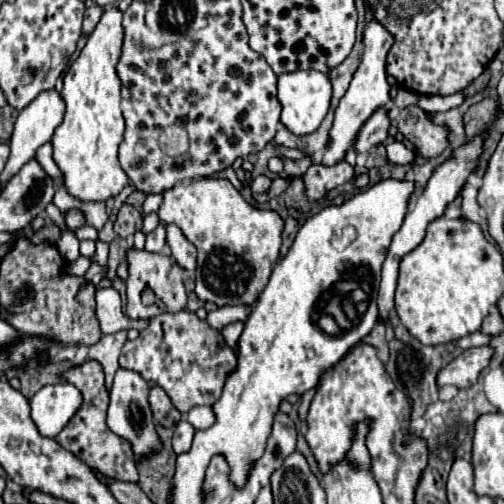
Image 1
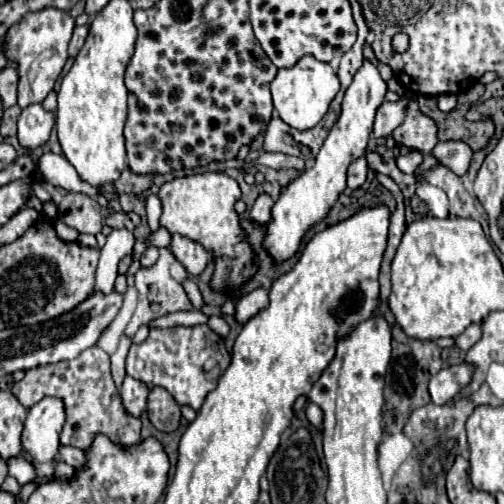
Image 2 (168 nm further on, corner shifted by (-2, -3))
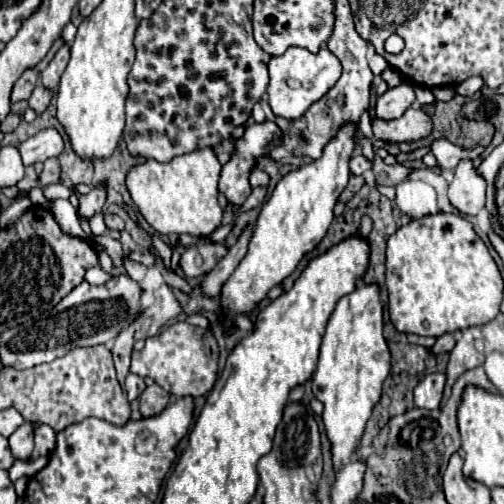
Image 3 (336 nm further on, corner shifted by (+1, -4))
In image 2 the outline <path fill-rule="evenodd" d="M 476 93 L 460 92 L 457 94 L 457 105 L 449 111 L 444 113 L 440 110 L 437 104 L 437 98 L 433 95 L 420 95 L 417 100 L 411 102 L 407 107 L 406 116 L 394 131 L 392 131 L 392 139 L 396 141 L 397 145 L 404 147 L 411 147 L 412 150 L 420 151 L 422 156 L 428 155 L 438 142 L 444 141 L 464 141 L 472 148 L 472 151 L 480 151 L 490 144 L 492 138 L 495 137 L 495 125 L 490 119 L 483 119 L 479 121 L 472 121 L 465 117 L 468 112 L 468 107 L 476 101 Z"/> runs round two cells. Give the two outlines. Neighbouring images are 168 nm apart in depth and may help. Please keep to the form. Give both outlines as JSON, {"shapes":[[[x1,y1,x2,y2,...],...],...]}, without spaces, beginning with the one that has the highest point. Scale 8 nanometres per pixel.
{"shapes":[[[460,92,457,94,457,105,444,113,437,104,437,98,433,95,417,96,417,105,420,111,431,117,437,126,437,139,444,141,464,141,472,148,472,151,480,151,490,144,495,137,495,125,490,119,472,121,465,117,468,107,476,101,476,93]],[[416,101,409,104,403,123,391,135,398,146,411,147,422,156,428,155,439,142,436,123,420,111]]]}

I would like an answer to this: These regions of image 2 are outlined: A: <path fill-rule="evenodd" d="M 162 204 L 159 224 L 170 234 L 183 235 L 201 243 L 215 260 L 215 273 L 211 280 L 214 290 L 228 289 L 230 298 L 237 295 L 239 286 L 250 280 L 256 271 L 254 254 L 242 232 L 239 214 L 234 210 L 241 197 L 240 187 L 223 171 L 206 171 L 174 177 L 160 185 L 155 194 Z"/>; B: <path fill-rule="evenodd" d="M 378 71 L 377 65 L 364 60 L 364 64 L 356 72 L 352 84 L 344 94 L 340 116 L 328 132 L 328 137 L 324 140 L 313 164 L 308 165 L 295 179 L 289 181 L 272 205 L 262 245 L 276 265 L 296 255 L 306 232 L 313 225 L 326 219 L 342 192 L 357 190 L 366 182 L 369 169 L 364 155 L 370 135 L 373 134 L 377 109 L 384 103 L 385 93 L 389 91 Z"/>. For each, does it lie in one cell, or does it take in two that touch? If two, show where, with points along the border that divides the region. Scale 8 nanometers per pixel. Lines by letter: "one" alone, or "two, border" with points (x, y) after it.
A: one
B: two, border (363, 156), (357, 158), (346, 169), (346, 187), (348, 190)

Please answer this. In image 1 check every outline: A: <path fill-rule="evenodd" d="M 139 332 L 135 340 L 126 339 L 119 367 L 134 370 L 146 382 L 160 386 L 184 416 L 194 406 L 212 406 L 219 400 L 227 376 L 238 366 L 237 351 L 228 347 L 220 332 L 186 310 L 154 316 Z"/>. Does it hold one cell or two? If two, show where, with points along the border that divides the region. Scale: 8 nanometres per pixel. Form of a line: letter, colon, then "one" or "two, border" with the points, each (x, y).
A: one

